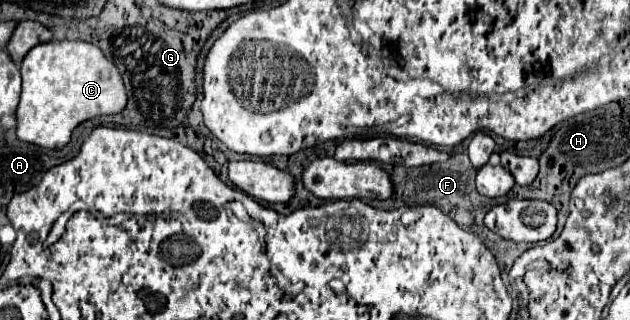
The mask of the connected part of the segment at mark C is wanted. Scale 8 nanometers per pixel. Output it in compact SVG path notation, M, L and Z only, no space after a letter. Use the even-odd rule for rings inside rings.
M50 40L34 46L22 60L22 96L16 108L16 136L42 148L62 148L70 142L72 130L88 118L118 114L126 106L126 90L116 66L102 50L84 40Z

